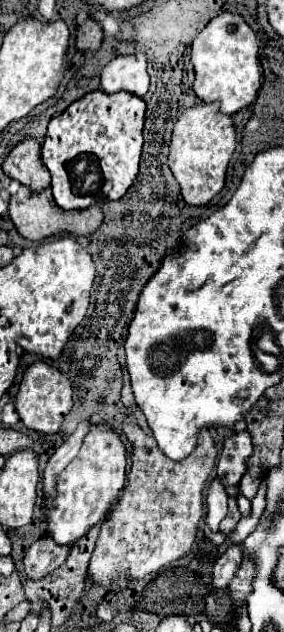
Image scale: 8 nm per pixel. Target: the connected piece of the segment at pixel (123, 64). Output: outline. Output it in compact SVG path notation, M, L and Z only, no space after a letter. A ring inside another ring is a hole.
M138 51L134 55L114 57L100 73L100 89L104 93L130 91L138 97L144 97L148 91L148 73L146 73L146 53Z

